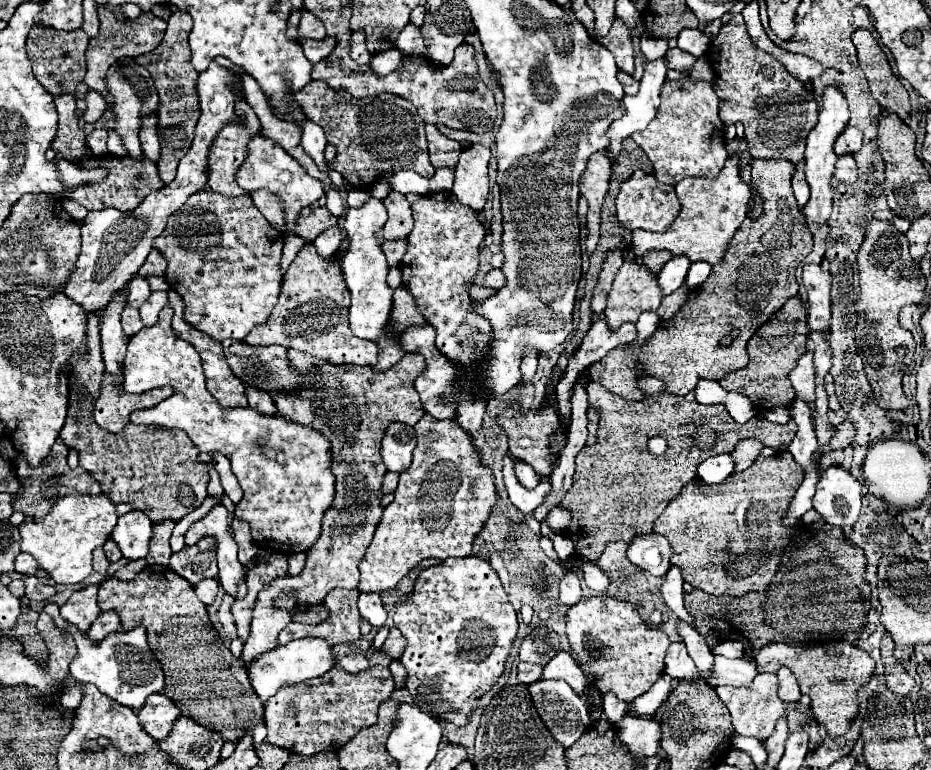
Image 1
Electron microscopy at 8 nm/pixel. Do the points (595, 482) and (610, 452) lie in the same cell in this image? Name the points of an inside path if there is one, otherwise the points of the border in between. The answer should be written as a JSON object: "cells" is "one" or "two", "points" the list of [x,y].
{"cells":"one","points":[[609,469]]}

